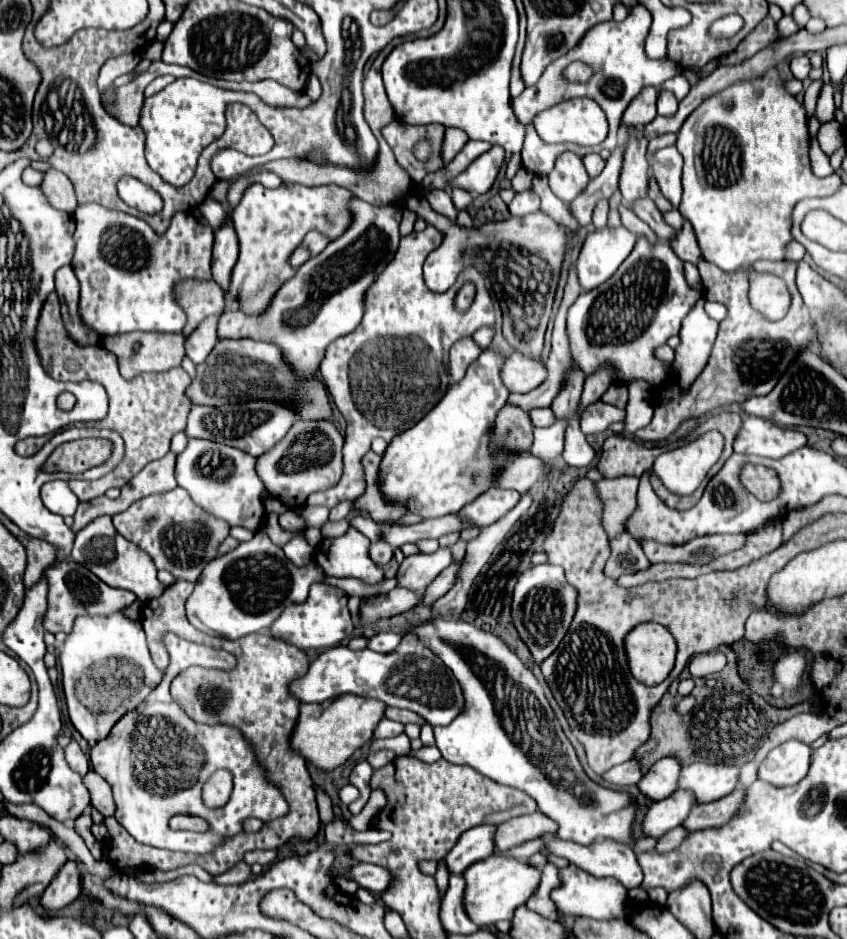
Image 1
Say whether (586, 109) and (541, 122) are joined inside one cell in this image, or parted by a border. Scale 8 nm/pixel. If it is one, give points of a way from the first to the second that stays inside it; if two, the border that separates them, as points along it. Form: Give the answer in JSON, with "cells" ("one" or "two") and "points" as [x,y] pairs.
{"cells":"one","points":[[579,116]]}

